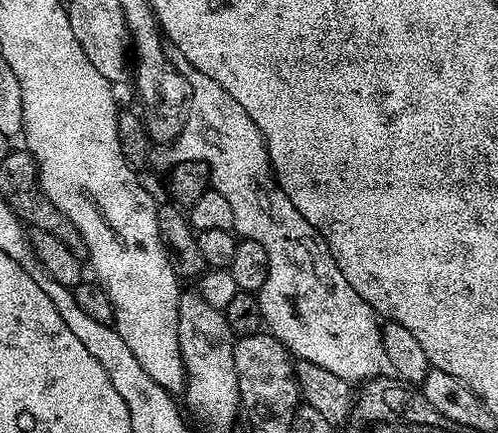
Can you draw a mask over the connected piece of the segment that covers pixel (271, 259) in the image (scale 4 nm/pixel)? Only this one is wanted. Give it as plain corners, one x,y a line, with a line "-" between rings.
179,53
173,55
174,67
190,82
190,104
186,111
186,121
182,130
172,143
174,162
202,162
210,170
210,184
232,208
234,233
242,238
256,240
268,252
268,280
264,280
264,288
256,292
258,307
262,313
265,329
273,334
276,340
286,345
295,359
318,364
332,372
332,376
340,376
348,383
361,384
371,378
380,378
391,373
388,355
384,352
382,329
379,315
348,284
348,280
340,272
332,252
326,247
326,241
318,235
318,229
284,196
274,179
274,170
270,166
270,157
262,139
260,128
252,124
252,116
216,84
204,72
192,68
188,60

